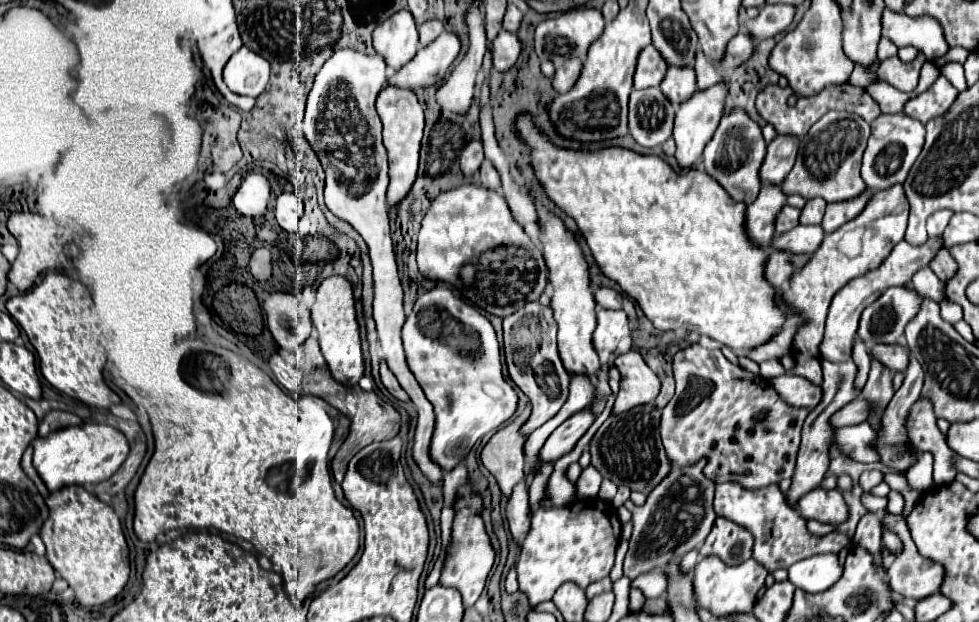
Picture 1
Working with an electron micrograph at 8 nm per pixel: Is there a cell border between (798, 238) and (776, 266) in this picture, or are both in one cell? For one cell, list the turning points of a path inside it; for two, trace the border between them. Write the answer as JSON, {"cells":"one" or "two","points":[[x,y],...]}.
{"cells":"two","points":[[769,249],[798,252],[798,254],[809,254],[810,256]]}

